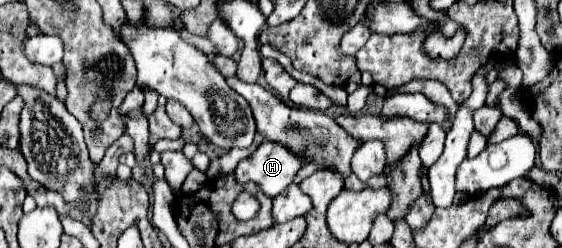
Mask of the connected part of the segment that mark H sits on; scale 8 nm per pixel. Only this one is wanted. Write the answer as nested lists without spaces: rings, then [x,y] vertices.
[[[263,142],[249,158],[239,162],[235,178],[241,184],[251,180],[259,184],[267,196],[275,198],[293,184],[293,178],[305,164],[305,154],[293,152],[281,142]]]

